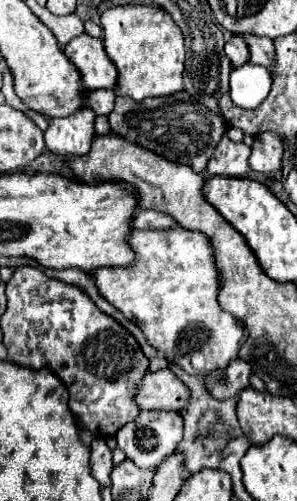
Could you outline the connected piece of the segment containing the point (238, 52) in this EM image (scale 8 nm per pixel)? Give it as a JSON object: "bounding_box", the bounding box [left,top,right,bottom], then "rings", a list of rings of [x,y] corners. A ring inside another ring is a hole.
{"bounding_box":[225,36,249,66],"rings":[[[231,36],[225,42],[225,54],[229,56],[231,64],[235,64],[235,66],[241,66],[241,64],[245,64],[249,60],[249,48],[239,36]]]}

